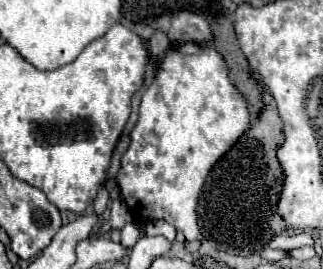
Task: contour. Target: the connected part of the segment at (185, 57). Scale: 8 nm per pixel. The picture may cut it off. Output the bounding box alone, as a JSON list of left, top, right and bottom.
[117,43,251,241]

